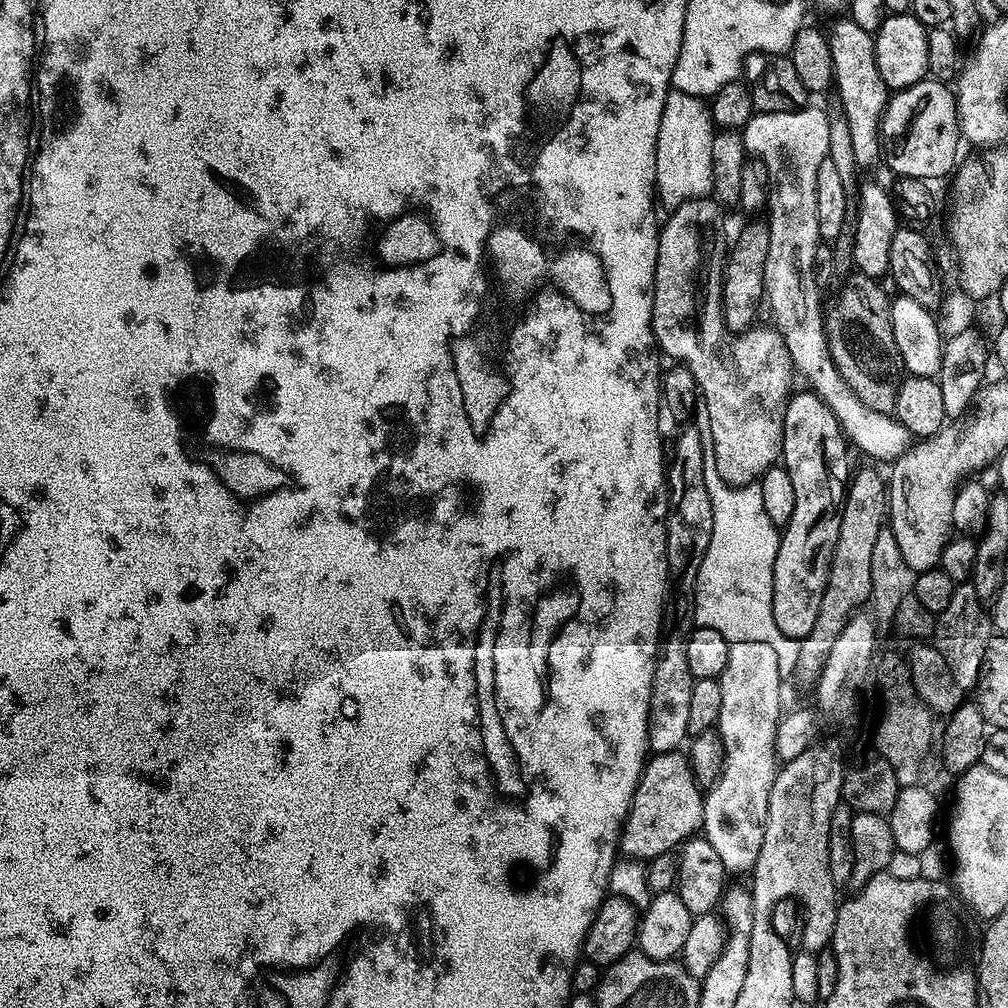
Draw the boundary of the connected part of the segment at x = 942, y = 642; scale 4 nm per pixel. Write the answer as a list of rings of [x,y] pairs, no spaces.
[[[971,582],[957,583],[954,598],[950,598],[950,606],[936,616],[934,646],[946,658],[946,666],[950,666],[950,674],[954,674],[954,682],[965,690],[975,689],[980,680],[982,662],[986,654],[986,646],[994,635],[992,617],[986,611],[985,601],[978,598]]]

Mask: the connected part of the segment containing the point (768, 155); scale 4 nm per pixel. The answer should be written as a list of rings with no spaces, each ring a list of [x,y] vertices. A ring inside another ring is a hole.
[[[805,106],[796,112],[783,112],[782,114],[770,114],[769,112],[756,112],[742,129],[744,137],[744,151],[749,157],[761,160],[768,171],[767,203],[768,223],[766,229],[769,232],[769,254],[764,266],[764,295],[766,308],[772,315],[771,323],[777,334],[784,339],[786,350],[792,359],[792,367],[797,373],[804,375],[804,380],[809,389],[823,398],[826,406],[838,418],[840,430],[853,445],[856,444],[868,456],[876,460],[888,460],[894,462],[905,452],[910,444],[910,434],[906,426],[902,426],[895,415],[887,412],[879,412],[866,402],[862,402],[850,390],[850,386],[842,378],[842,374],[836,368],[832,355],[828,349],[828,339],[824,333],[824,308],[820,304],[821,289],[814,282],[814,266],[816,265],[816,248],[820,243],[818,234],[818,166],[828,158],[830,146],[830,116],[827,116],[820,108]]]

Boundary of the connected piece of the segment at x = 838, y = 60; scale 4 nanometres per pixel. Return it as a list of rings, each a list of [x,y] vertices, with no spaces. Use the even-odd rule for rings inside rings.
[[[851,18],[843,19],[834,21],[826,28],[826,35],[835,72],[834,91],[840,95],[840,104],[844,107],[842,119],[850,130],[856,163],[864,166],[881,159],[880,117],[884,115],[884,108],[888,105],[890,89],[882,82],[882,74],[878,74],[873,33],[862,30],[862,26],[858,26],[858,22]]]

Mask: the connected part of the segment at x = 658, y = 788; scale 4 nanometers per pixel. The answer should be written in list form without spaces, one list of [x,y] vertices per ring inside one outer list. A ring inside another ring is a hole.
[[[683,751],[662,752],[653,755],[644,765],[638,786],[634,790],[632,804],[628,807],[628,816],[620,829],[619,851],[629,861],[647,862],[648,886],[652,896],[673,891],[676,882],[677,857],[668,851],[679,849],[685,840],[697,835],[704,826],[705,793],[696,785],[692,768],[688,765],[687,755]]]

